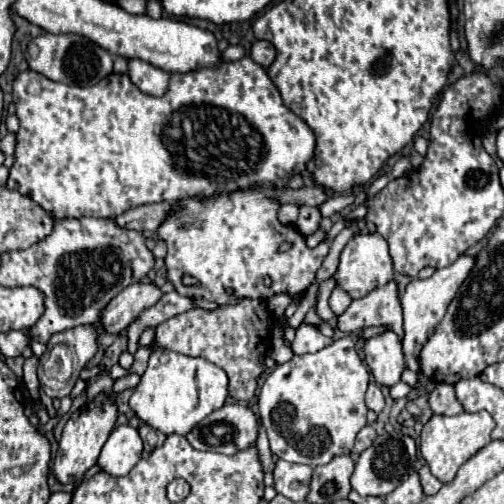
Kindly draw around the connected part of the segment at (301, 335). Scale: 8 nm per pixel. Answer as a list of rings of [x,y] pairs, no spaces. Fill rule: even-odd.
[[[303,324],[297,328],[297,336],[291,344],[291,350],[295,354],[307,354],[307,352],[317,352],[325,346],[329,346],[333,340],[323,336],[315,326],[309,326],[309,324]]]

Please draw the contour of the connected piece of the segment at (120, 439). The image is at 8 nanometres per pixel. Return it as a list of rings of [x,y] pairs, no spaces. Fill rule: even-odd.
[[[127,424],[117,426],[105,442],[97,466],[111,476],[125,476],[141,460],[141,452],[143,442],[139,432]]]

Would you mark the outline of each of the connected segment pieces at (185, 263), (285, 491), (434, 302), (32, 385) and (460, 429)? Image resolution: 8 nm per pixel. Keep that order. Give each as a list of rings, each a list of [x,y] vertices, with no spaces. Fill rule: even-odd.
[[[263,188],[201,200],[185,198],[179,204],[183,210],[171,212],[159,226],[157,238],[167,242],[167,278],[181,296],[201,296],[215,304],[233,304],[239,298],[269,298],[279,292],[295,296],[311,286],[329,250],[329,244],[309,250],[303,234],[293,226],[281,224],[277,220],[279,204]],[[283,242],[291,242],[293,248],[281,254],[277,248]],[[183,274],[197,278],[201,286],[185,286]],[[265,276],[271,278],[271,286],[263,284]],[[227,290],[233,290],[233,294],[227,294]]]
[[[277,460],[273,470],[273,486],[279,494],[293,502],[305,502],[309,494],[313,468],[307,464],[295,464],[287,460]]]
[[[459,256],[451,266],[435,270],[435,274],[427,280],[411,280],[401,296],[401,306],[403,306],[403,320],[405,320],[405,338],[403,338],[403,354],[407,360],[407,368],[419,370],[419,352],[427,338],[431,336],[433,328],[441,322],[441,318],[447,312],[449,302],[455,298],[459,286],[463,280],[469,276],[471,268],[475,266],[475,256]]]
[[[35,356],[27,358],[25,364],[23,364],[23,380],[25,380],[25,386],[29,388],[31,392],[31,398],[37,400],[39,398],[39,380],[37,380],[37,366],[39,366],[39,360]]]
[[[485,410],[469,414],[461,412],[455,416],[443,416],[443,414],[433,414],[429,422],[421,430],[421,444],[419,450],[423,458],[427,460],[433,476],[437,476],[441,482],[451,482],[459,470],[461,464],[465,464],[473,454],[477,454],[487,442],[491,442],[491,430],[495,428],[495,422],[491,414]]]

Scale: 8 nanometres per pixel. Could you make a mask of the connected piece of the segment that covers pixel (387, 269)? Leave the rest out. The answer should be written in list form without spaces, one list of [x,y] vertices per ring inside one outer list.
[[[377,232],[375,234],[365,234],[365,236],[353,236],[341,252],[339,268],[333,274],[333,278],[337,282],[337,288],[345,290],[353,300],[363,298],[371,290],[375,290],[379,286],[385,286],[387,282],[395,280],[395,270],[393,270],[393,262],[391,262],[385,238],[379,236]]]

